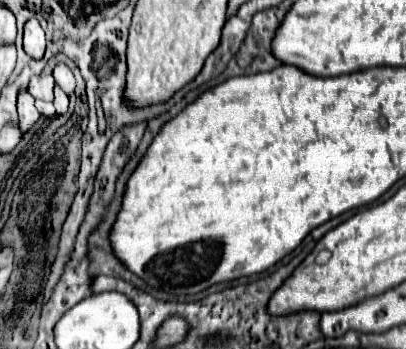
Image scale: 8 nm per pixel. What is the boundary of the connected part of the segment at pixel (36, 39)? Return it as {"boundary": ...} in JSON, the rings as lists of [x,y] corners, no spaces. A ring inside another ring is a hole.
{"boundary":[[[29,18],[25,22],[23,48],[25,48],[25,52],[31,58],[35,58],[35,60],[43,58],[43,52],[45,52],[45,32],[43,32],[43,28],[41,28],[41,24],[39,24],[37,18]]]}

